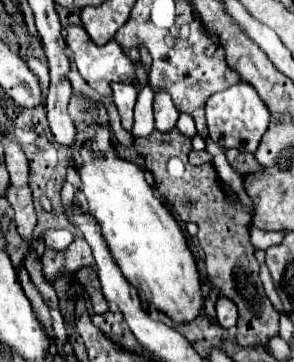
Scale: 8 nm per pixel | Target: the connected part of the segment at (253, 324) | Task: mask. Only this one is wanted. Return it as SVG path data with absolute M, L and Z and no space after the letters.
M176 127L168 133L154 129L148 137L136 137L134 147L144 155L146 169L156 177L156 193L164 197L184 223L194 221L198 225L198 241L206 253L206 275L208 281L228 297L240 309L236 339L240 345L266 345L268 337L278 335L278 311L266 297L262 283L258 279L258 261L254 257L254 247L248 235L248 223L252 213L240 202L233 208L226 207L226 195L222 191L222 181L214 171L212 163L194 167L188 163L188 151L192 149L192 139L182 135Z

